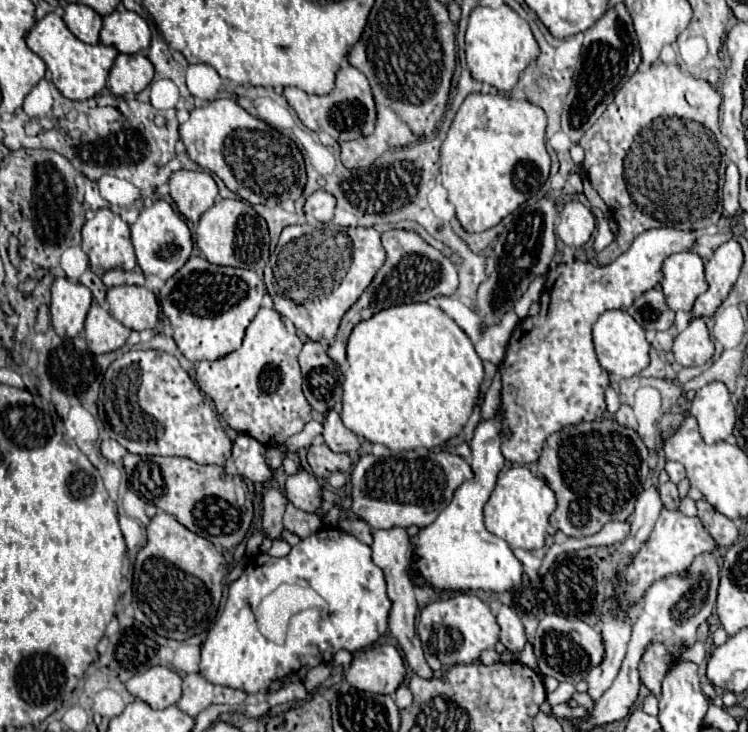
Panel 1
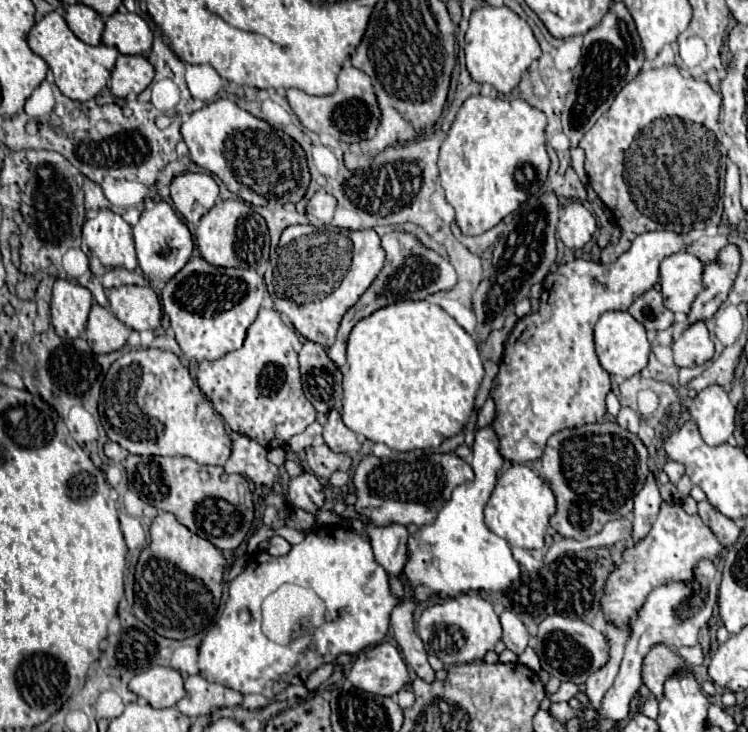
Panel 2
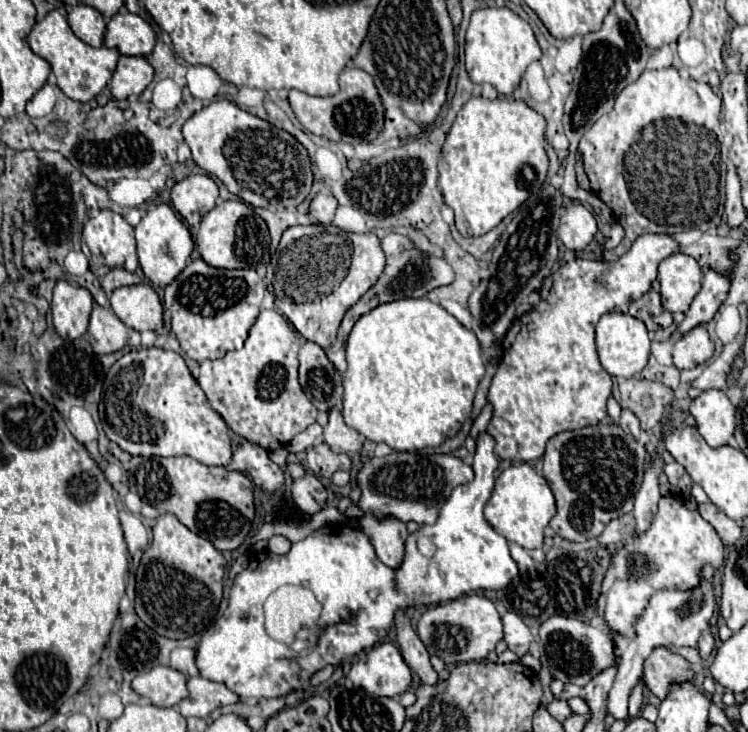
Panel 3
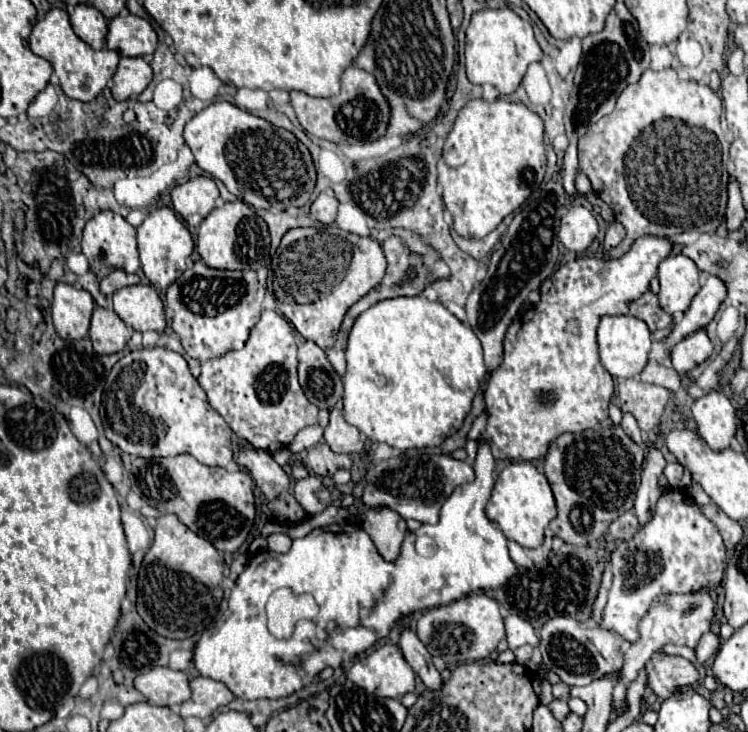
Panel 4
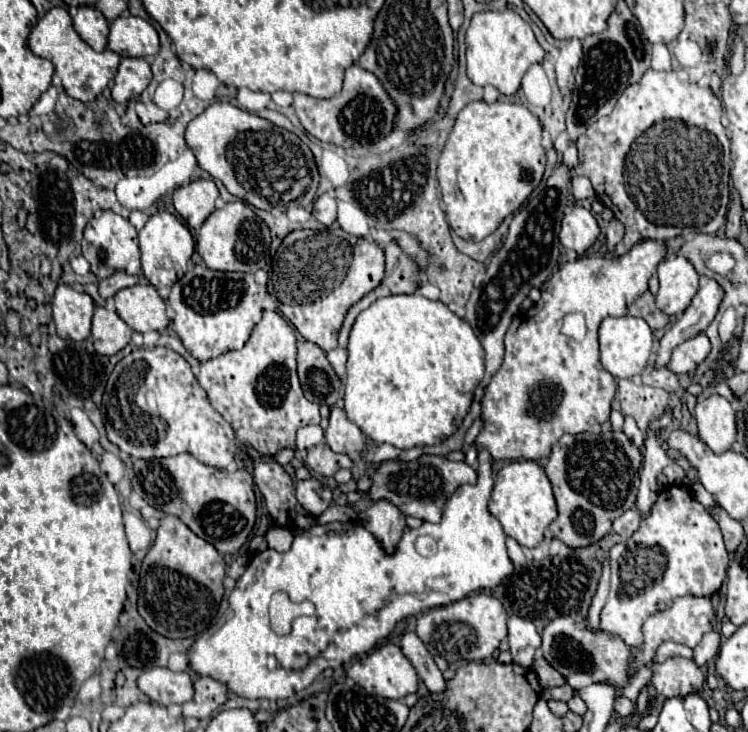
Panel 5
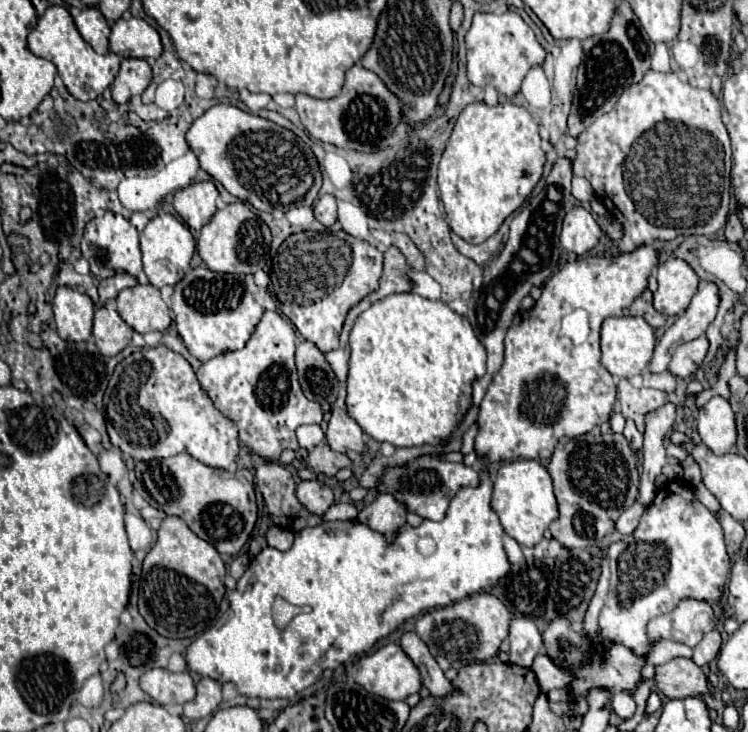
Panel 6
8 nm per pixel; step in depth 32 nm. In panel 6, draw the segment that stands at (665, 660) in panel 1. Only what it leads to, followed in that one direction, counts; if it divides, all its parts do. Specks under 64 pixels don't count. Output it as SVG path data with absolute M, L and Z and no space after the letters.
M672 658L670 662L656 666L656 688L666 698L700 696L708 692L708 682L690 658Z

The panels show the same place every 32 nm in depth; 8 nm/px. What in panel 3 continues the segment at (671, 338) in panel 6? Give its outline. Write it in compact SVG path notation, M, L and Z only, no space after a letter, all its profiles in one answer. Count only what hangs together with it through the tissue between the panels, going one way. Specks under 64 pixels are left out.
M712 268L704 270L702 290L696 294L694 302L690 304L690 310L686 312L684 322L680 324L680 334L688 332L688 328L694 328L696 324L710 322L720 304L726 300L728 290L730 290L730 272L722 274Z

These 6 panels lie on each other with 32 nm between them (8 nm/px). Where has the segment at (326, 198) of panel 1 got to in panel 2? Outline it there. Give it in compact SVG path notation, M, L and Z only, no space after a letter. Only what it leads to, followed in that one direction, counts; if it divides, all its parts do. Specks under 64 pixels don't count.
M318 190L308 200L308 206L306 206L306 214L314 216L322 224L330 224L332 222L334 210L336 210L336 198L332 194L328 194L326 190Z

